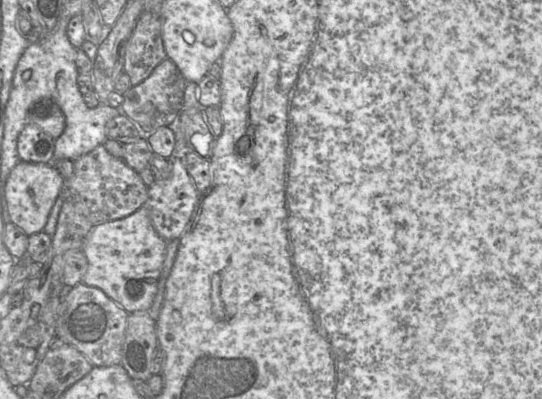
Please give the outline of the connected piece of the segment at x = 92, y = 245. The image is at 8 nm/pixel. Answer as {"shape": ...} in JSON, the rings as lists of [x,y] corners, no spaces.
{"shape":[[[145,207],[124,218],[99,223],[81,248],[88,262],[82,283],[101,289],[128,313],[148,311],[157,293],[166,246],[167,242],[153,228]]]}

